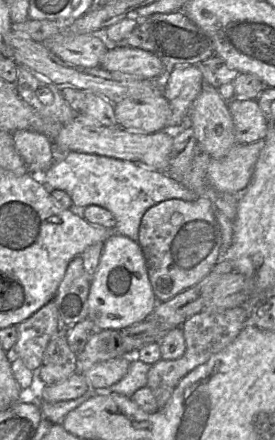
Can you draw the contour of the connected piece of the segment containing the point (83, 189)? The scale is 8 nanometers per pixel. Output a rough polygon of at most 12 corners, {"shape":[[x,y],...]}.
{"shape":[[69,152],[42,175],[78,210],[107,209],[136,242],[142,216],[199,197],[163,172]]}

